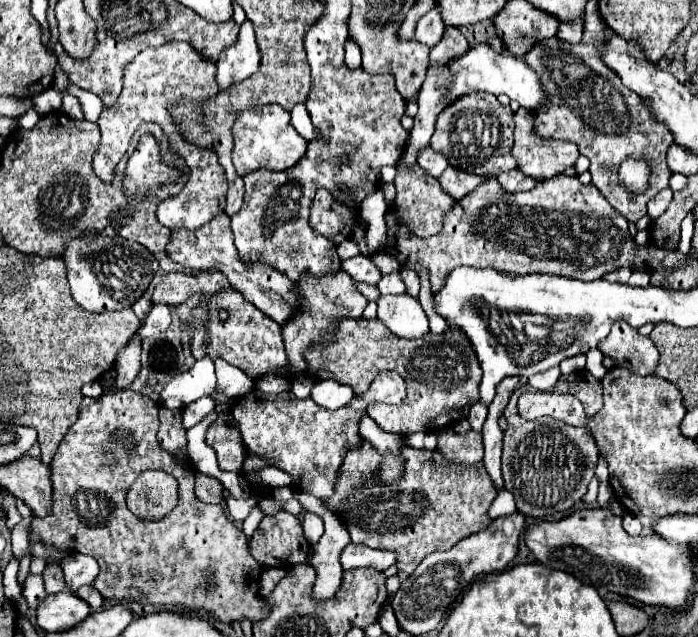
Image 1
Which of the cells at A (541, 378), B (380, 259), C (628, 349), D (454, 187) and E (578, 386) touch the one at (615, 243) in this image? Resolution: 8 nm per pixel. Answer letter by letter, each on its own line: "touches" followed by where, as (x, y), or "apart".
A: apart
B: touches (393, 257)
C: apart
D: touches (473, 190)
E: apart

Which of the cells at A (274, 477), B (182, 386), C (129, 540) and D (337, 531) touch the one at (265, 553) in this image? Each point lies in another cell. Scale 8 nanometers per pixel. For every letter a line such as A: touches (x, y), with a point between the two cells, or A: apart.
A: apart
B: apart
C: touches (251, 554)
D: touches (309, 554)

